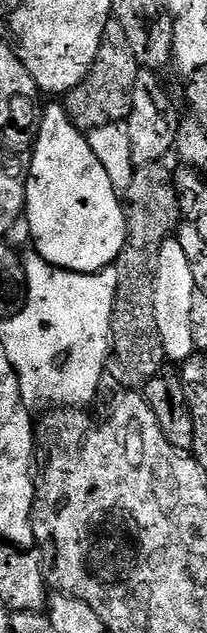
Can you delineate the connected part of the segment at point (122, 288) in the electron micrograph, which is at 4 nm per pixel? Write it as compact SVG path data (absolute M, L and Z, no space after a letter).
M160 161L138 165L131 176L131 184L123 191L123 205L125 208L125 243L121 254L117 257L115 269L117 271L117 291L115 304L111 316L109 337L109 358L105 361L105 373L108 381L122 386L122 391L133 392L144 387L157 374L162 373L167 359L163 340L159 336L159 324L155 324L155 272L159 268L159 251L163 244L176 231L182 221L181 203L177 200L177 183L174 175L169 175L167 167Z

